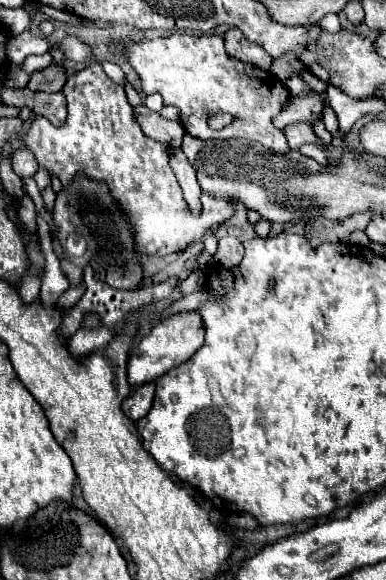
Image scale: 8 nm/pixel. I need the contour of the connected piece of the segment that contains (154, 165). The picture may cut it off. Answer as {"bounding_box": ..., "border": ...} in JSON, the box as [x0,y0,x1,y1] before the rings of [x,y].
{"bounding_box":[24,65,234,255],"border":[[[90,65],[66,81],[62,89],[68,103],[64,127],[54,127],[48,119],[36,117],[24,135],[24,147],[30,149],[42,169],[56,175],[64,189],[76,175],[106,183],[118,209],[128,219],[134,235],[136,255],[170,255],[202,241],[208,229],[222,225],[234,213],[232,199],[218,199],[202,193],[202,213],[192,215],[182,197],[182,189],[168,165],[168,145],[150,139],[138,125],[132,105],[126,101],[124,87],[116,85],[100,65]]]}

